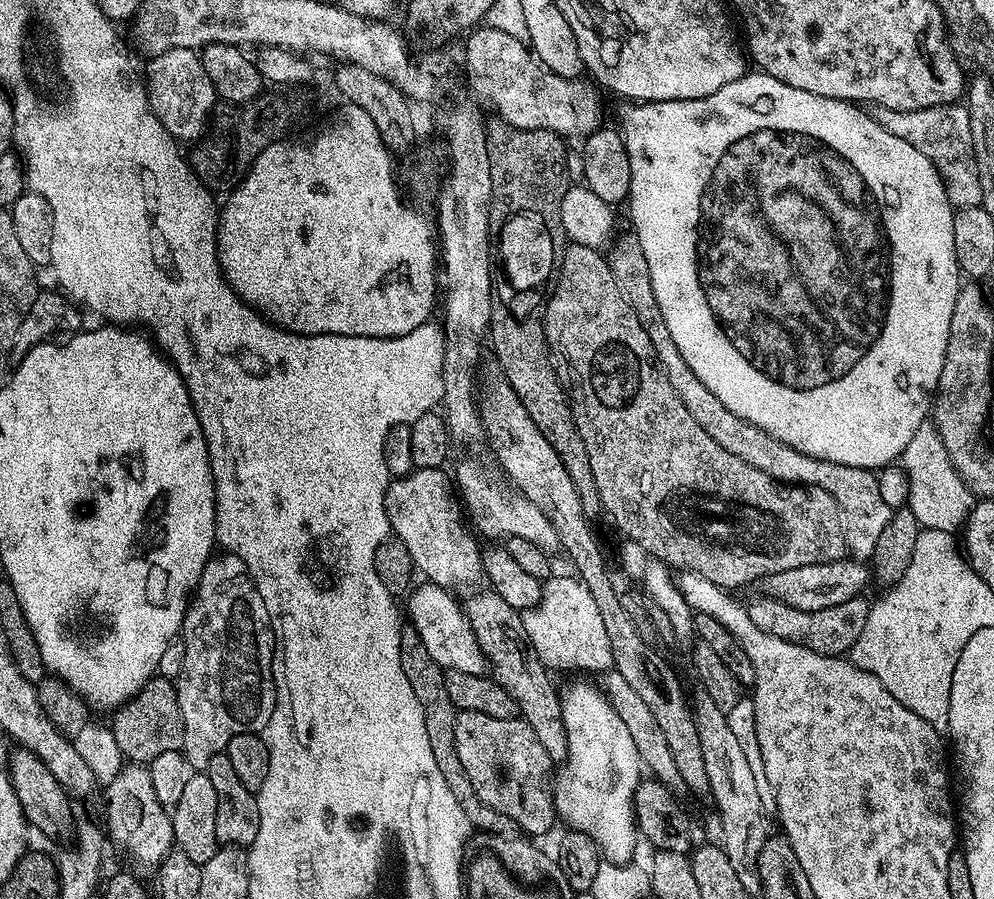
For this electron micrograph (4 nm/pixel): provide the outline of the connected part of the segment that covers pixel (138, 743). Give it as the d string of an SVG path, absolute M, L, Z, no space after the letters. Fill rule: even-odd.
M159 674L144 684L138 694L113 711L110 727L123 757L134 764L149 764L163 752L181 751L185 740L185 723L178 706L175 683Z

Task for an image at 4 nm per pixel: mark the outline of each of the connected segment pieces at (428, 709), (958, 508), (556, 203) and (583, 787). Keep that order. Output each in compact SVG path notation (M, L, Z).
M404 626L400 629L399 654L402 658L402 670L410 681L410 686L414 688L415 697L423 706L423 718L426 720L426 734L429 735L431 753L438 768L446 778L446 784L450 786L451 793L458 801L458 806L462 807L462 812L466 815L469 825L477 831L499 833L507 827L509 823L505 815L499 815L496 810L486 806L470 783L469 775L462 767L461 758L458 757L457 743L454 742L454 731L457 726L457 709L450 701L450 694L446 689L445 669L442 669L434 658L430 657L426 646L422 646L422 638L418 638L418 630L411 626Z
M927 420L914 432L909 445L903 451L900 465L907 474L907 481L910 482L906 507L918 519L920 526L926 529L940 529L943 532L959 531L968 520L976 497L962 482L961 476L950 462L935 424Z
M503 122L489 123L486 131L486 150L490 154L490 178L492 179L493 201L501 205L508 204L513 211L530 210L539 213L560 215L560 203L566 198L566 190L570 187L568 180L568 148L565 137L545 128L538 130L522 130L512 128Z
M572 684L563 689L560 697L562 702L562 718L566 726L566 742L568 757L559 765L560 773L555 773L554 783L550 791L556 801L556 811L565 820L569 829L585 832L596 843L603 859L609 864L626 864L636 852L636 815L632 799L634 790L642 779L642 765L638 746L634 746L634 738L630 730L626 730L626 722L618 718L614 706L609 702L603 691L592 688L579 688Z

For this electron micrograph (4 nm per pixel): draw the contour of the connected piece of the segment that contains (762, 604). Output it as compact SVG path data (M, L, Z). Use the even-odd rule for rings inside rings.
M757 595L753 604L747 605L748 617L758 630L766 634L774 634L774 638L786 638L786 642L794 642L798 646L806 646L823 656L844 656L851 653L854 642L858 642L858 634L862 634L862 626L866 626L866 618L870 607L863 595L850 598L850 602L842 602L842 606L830 606L826 610L794 610L794 606L786 606L786 602L778 602L773 596Z

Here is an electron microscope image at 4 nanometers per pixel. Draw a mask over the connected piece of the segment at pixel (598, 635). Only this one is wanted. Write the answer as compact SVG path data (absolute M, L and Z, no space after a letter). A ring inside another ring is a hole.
M556 574L543 581L540 600L523 613L523 619L528 640L545 668L582 668L586 672L603 674L613 667L602 613L590 590L586 590L575 575Z

